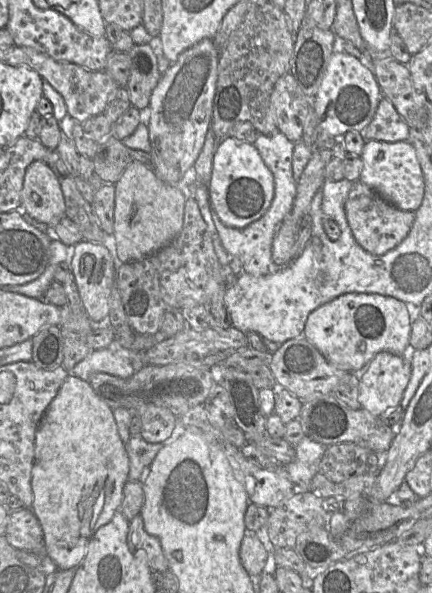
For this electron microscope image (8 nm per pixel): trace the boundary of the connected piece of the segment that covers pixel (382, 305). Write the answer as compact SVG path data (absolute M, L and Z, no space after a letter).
M345 293L312 311L304 336L335 367L360 373L382 351L407 355L412 320L405 302L377 293Z

